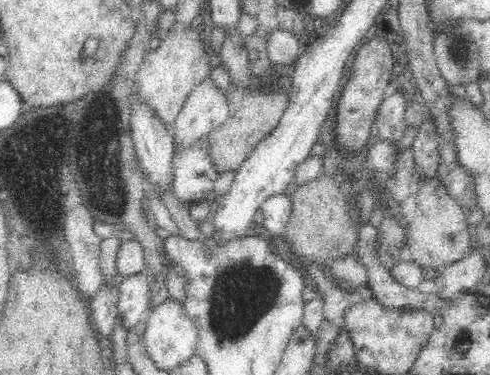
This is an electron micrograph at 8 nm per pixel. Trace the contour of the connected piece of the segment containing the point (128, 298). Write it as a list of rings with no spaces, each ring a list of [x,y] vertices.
[[[137,273],[120,280],[120,297],[117,303],[117,312],[121,328],[127,333],[135,331],[137,324],[145,321],[150,306],[150,295],[154,291],[149,273]]]

